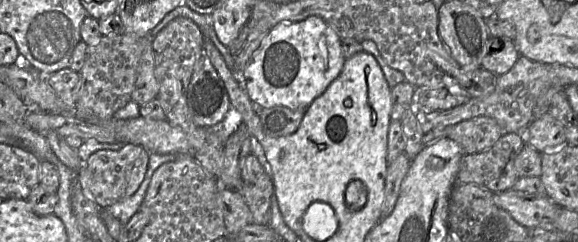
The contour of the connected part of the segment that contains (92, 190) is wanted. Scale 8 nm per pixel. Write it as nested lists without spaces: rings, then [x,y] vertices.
[[[123,144],[119,150],[98,150],[77,171],[77,178],[84,195],[106,208],[118,201],[132,196],[142,183],[148,167],[149,152],[139,145]]]

